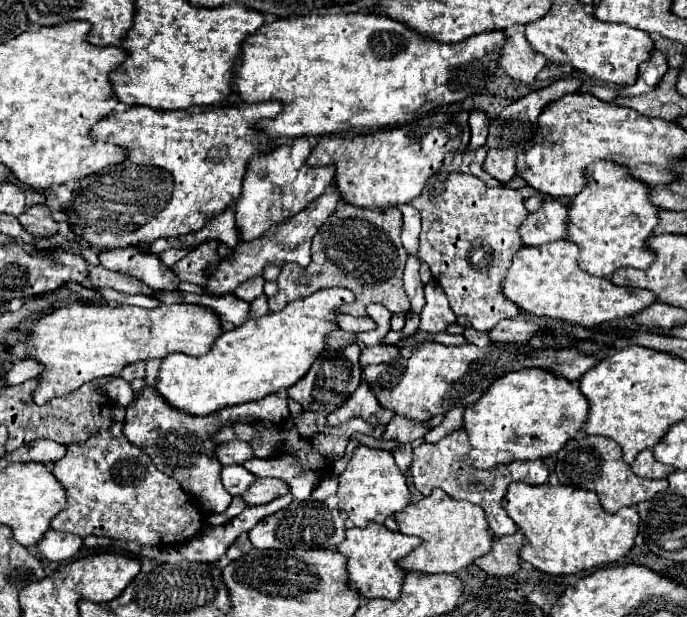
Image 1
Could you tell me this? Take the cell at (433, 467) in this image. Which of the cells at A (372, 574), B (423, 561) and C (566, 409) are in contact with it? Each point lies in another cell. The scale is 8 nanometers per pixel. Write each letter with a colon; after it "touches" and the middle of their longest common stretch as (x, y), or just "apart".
A: apart
B: touches (466, 501)
C: touches (495, 465)

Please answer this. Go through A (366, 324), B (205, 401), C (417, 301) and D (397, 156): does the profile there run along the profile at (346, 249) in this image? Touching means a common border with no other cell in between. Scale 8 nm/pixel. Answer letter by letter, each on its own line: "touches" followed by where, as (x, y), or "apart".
A: touches (352, 315)
B: touches (317, 291)
C: touches (403, 284)
D: touches (369, 208)

